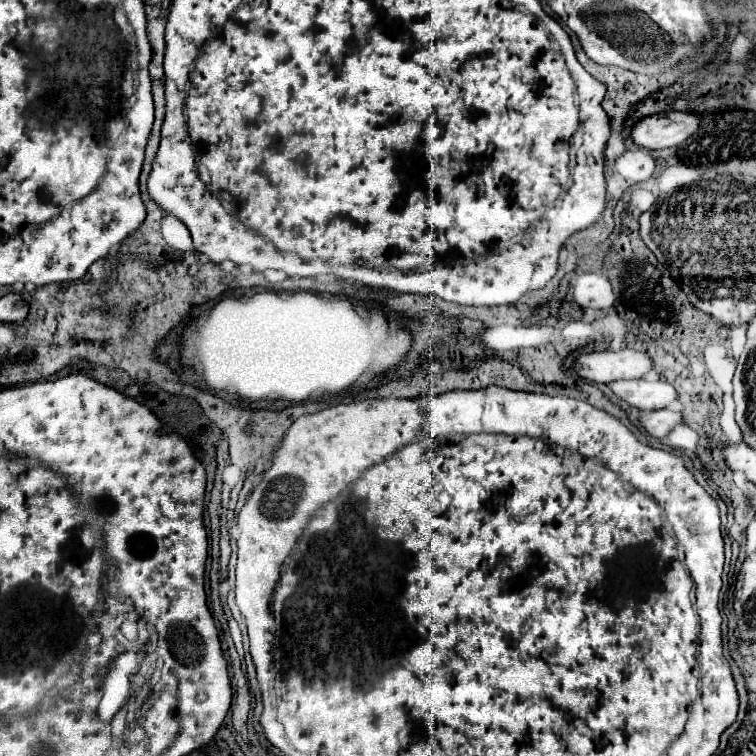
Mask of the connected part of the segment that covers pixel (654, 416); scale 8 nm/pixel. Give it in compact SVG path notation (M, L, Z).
M657 410L657 412L647 412L647 418L641 418L641 424L645 430L655 436L655 438L665 438L675 426L683 424L683 416L679 412L671 410Z

